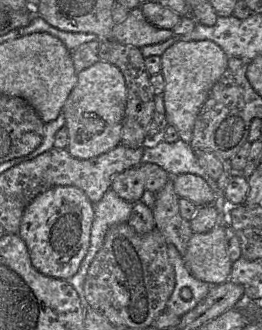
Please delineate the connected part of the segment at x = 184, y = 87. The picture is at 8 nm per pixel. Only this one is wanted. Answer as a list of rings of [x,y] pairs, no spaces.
[[[210,40],[177,41],[161,57],[161,75],[165,80],[165,117],[179,133],[180,139],[190,144],[196,117],[211,88],[228,65],[228,56]]]

